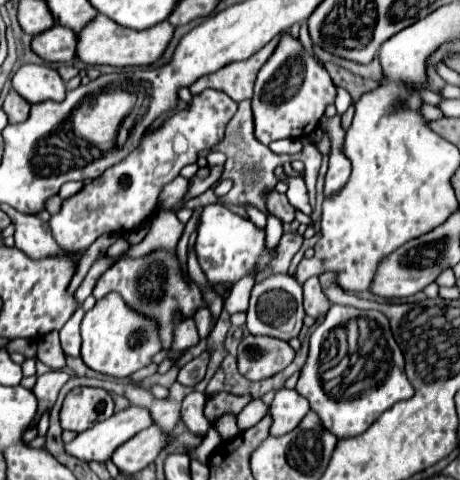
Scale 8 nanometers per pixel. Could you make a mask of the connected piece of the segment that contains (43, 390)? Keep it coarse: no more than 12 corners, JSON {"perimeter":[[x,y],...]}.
{"perimeter":[[63,370],[37,378],[33,386],[39,400],[39,414],[37,424],[45,408],[55,404],[61,386],[69,380]]}

